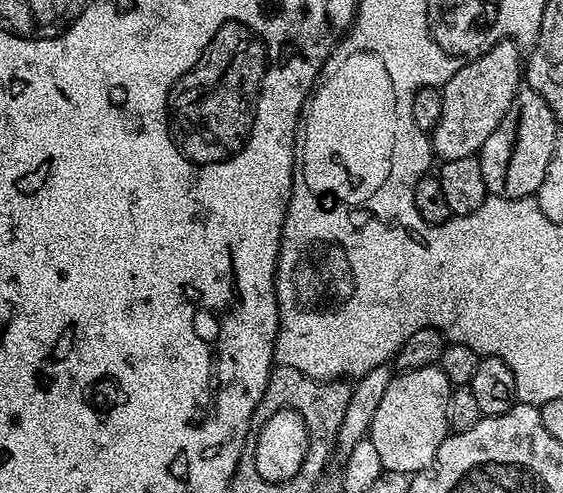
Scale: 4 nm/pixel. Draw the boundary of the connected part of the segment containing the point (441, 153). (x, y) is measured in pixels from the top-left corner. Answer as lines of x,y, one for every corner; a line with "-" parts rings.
501,40
496,46
482,52
480,58
467,60
466,64
440,91
442,109
440,122
436,122
432,133
432,151
439,161
452,158
477,156
484,146
484,138
500,126
500,118
512,106
519,88
524,84
524,52
512,40

